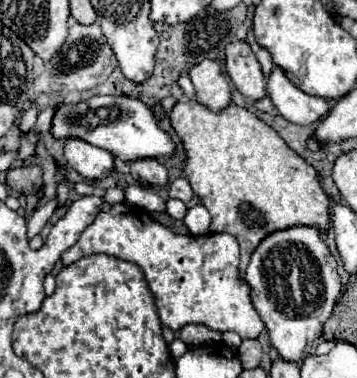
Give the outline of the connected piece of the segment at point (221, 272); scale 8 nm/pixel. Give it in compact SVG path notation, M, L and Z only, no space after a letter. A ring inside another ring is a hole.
M115 204L97 214L77 244L61 256L61 262L67 266L93 254L107 254L137 264L155 298L161 324L173 332L187 324L203 324L215 332L233 330L241 338L257 338L265 328L251 304L247 282L237 276L239 244L231 234L181 236L149 218L143 208Z

